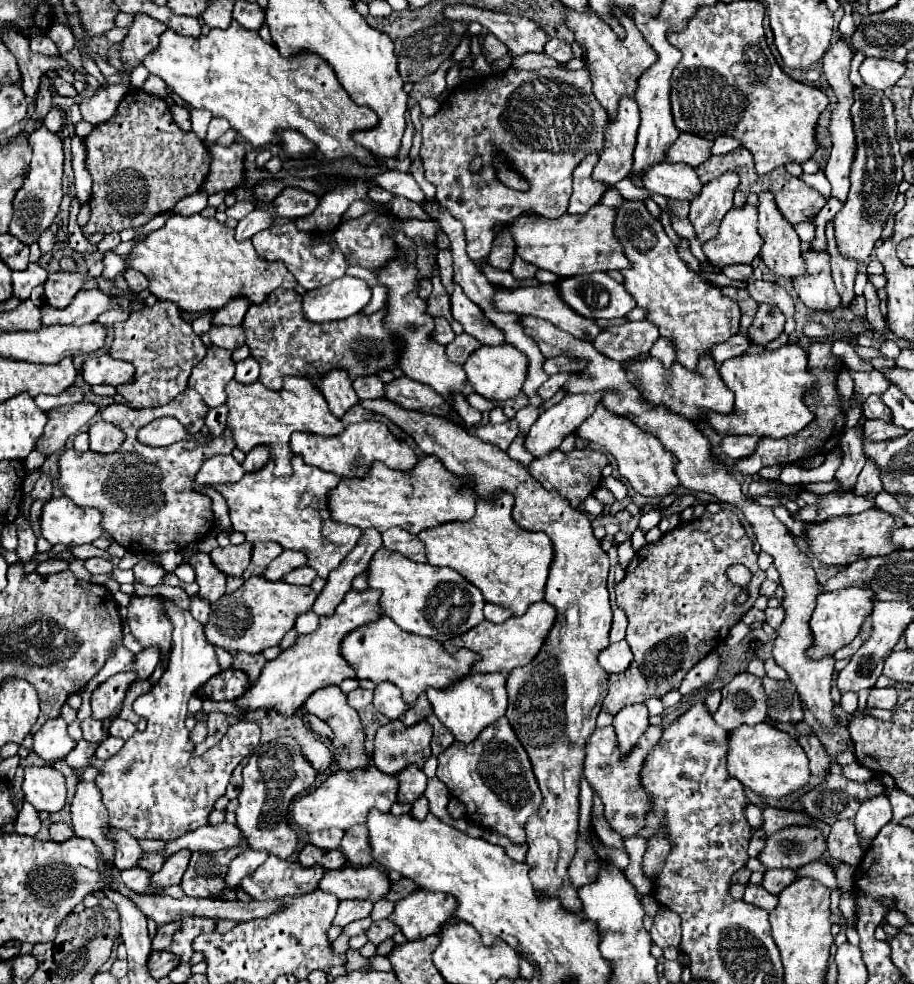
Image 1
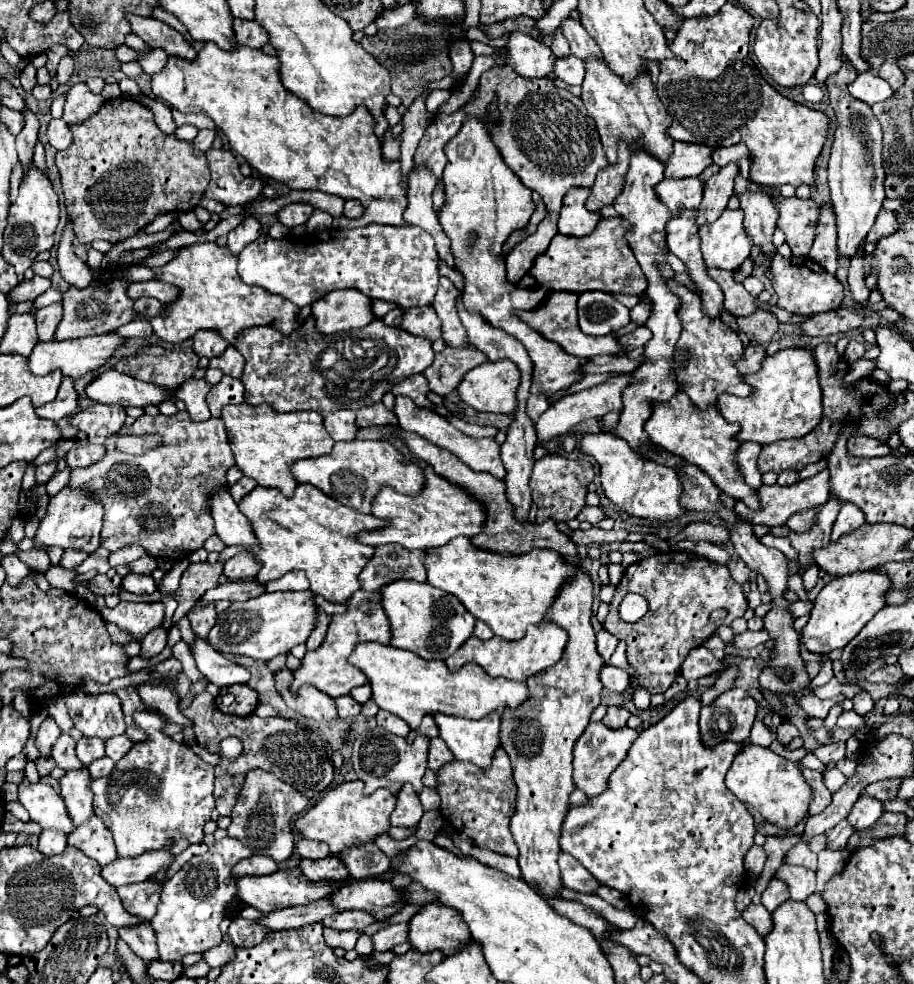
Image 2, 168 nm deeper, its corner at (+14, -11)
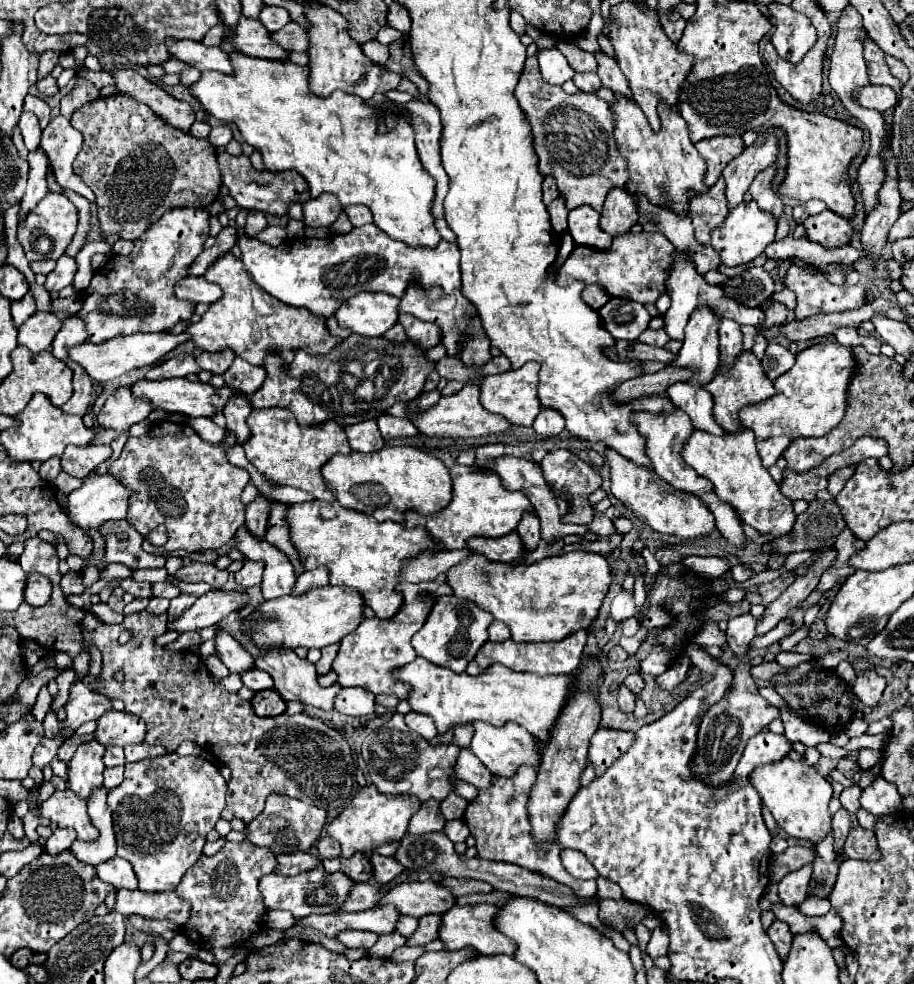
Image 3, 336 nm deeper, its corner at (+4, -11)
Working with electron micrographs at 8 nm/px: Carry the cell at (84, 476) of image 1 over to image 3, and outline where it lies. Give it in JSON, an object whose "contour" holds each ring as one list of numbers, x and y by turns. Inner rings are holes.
{"contour":[[158,422,142,438,130,436,120,458,116,458,108,470,130,488,128,524,144,538,142,548,150,554,162,556,164,552,184,550,188,554,200,550,214,550,224,546,244,522,244,504,240,500,244,486,250,482,250,474,228,462,226,450,236,446,234,434,226,430,220,444,210,444,200,438,188,424],[164,524,168,542,154,546,146,536]]}

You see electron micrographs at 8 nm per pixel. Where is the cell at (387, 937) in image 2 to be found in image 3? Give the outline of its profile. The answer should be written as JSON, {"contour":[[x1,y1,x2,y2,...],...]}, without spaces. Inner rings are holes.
{"contour":[[426,914,420,918,420,924,412,936,406,938,406,946,424,946,430,940,438,938,440,928,440,916,438,914]]}

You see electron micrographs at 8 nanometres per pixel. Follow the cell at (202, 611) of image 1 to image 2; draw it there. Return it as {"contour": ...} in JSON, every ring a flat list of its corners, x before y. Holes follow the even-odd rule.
{"contour":[[196,638,196,644,192,646,192,656,196,658,198,670,220,688,232,684,248,684,250,680,250,670,246,666,228,660,224,654,216,652,208,642,200,642,200,638]]}

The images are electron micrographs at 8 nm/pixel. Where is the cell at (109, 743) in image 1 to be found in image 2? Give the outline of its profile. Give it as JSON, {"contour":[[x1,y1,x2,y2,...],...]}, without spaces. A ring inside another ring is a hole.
{"contour":[[106,756,106,758,102,758,102,760,92,762,90,774,92,774,92,778,104,778,104,776,108,776,108,774,112,772,112,768,114,768,114,762]]}

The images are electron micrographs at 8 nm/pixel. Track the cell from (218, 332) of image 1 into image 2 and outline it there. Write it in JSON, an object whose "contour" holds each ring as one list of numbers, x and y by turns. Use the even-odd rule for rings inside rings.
{"contour":[[228,346,226,352,220,358,212,358,210,360,210,368,218,368,226,376,232,376,232,378,240,380,242,370,244,370,244,358,242,358,242,354,234,346]]}

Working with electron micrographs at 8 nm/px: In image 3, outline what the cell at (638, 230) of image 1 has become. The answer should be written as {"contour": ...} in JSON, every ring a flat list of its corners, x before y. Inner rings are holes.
{"contour":[[742,350,740,356,734,360,734,364,728,368,724,364,720,364,716,376,712,378,712,382,706,384,706,390,712,394,714,398,714,418,716,422,728,430,728,432,736,432,742,428,740,420,738,420,738,410,746,404,756,404,756,402,762,402,770,396,776,394,776,388,774,384,766,378,764,370,762,370,762,364,760,360,756,358,754,352,748,352,748,350]]}

